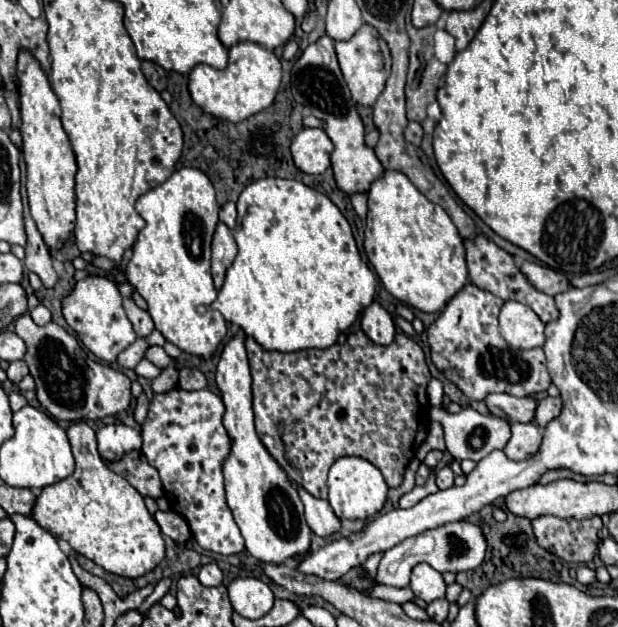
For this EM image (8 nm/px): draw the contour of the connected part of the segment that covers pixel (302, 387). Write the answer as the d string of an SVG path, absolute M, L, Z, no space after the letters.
M362 330L350 334L344 344L334 344L324 350L300 350L300 352L268 352L254 338L246 338L246 350L252 368L252 408L256 414L256 426L260 414L278 418L282 442L292 444L294 434L300 436L300 460L290 462L302 476L298 480L312 496L326 498L326 474L330 466L342 456L360 456L372 462L384 476L390 488L398 488L404 478L404 468L414 458L416 450L428 434L428 394L426 386L430 370L426 366L426 357L420 346L408 338L404 332L394 336L394 342L388 346L374 344Z

